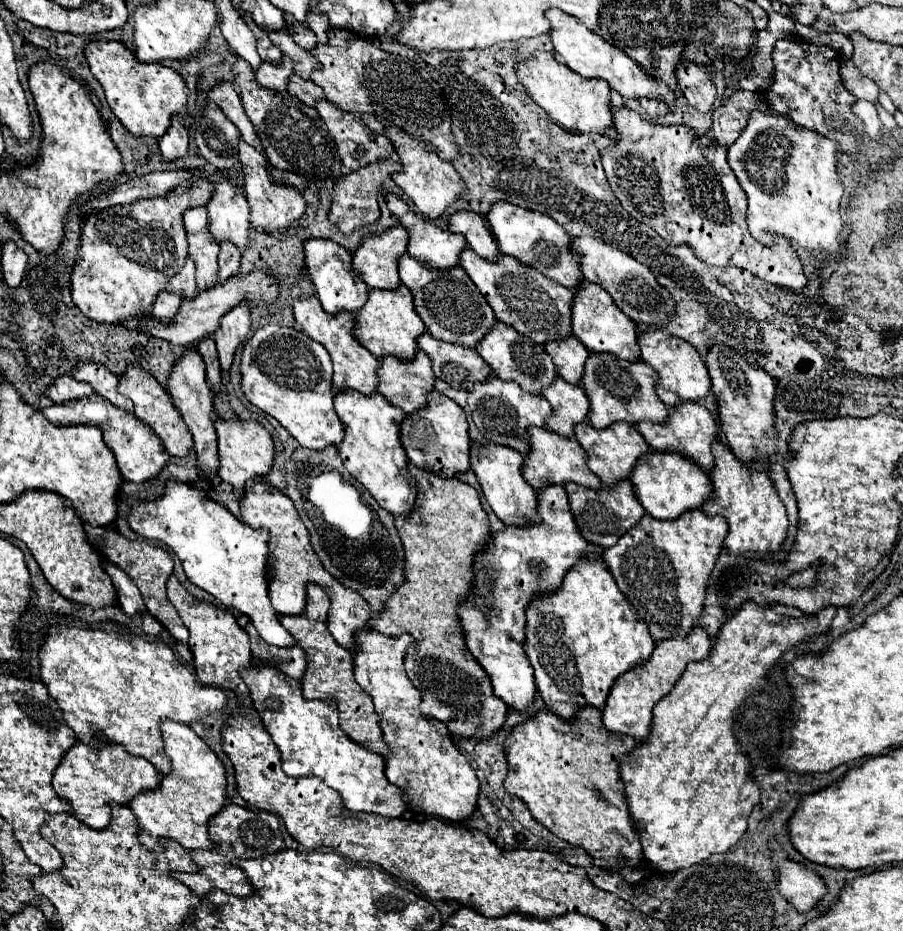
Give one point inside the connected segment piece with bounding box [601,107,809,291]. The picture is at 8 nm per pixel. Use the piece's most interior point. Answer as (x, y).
(663, 176)

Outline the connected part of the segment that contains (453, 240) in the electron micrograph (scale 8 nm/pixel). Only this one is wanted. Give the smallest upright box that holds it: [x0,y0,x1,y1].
[385,195,467,269]

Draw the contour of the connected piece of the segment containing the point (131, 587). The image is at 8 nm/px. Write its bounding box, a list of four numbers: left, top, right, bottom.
[103,559,147,617]

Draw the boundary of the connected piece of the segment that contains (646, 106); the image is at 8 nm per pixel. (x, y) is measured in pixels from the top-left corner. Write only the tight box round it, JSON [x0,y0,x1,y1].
[639,99,669,121]

